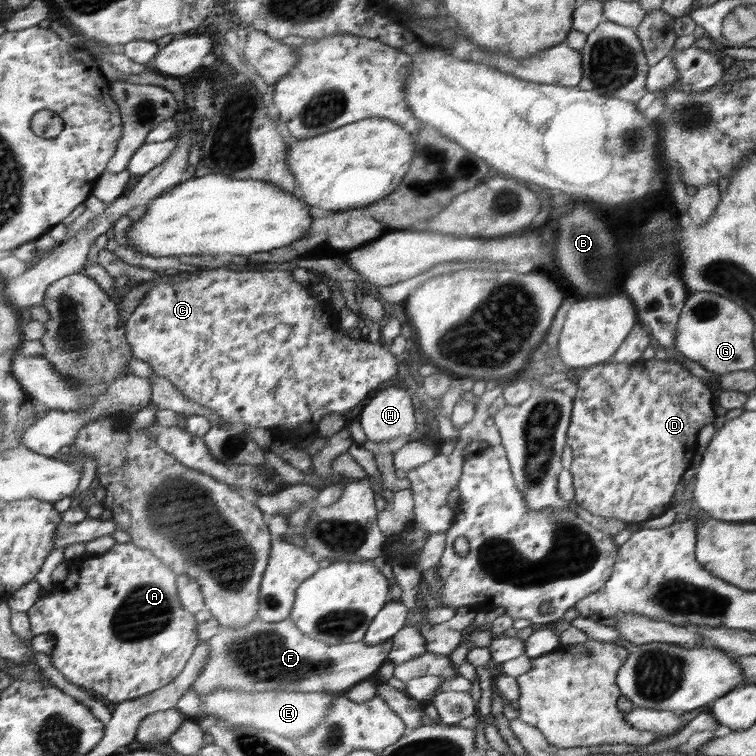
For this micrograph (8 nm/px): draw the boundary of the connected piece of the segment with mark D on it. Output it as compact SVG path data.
M656 357L652 359L638 359L636 362L615 362L606 361L600 365L586 367L577 381L578 391L576 392L576 414L571 414L572 430L567 431L567 445L571 448L573 459L570 465L570 472L573 476L573 486L575 501L590 514L603 516L606 519L622 520L626 524L638 524L642 520L650 520L660 516L670 498L674 496L676 486L682 478L682 474L688 470L694 448L696 448L696 430L702 430L702 426L712 423L714 420L714 410L712 410L712 390L708 388L706 380L702 382L700 377L692 376L688 370L684 370L681 364L676 364L673 360L660 361Z

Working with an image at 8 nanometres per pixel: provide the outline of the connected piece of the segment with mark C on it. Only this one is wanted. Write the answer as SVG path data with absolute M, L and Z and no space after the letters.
M218 266L218 268L202 268L202 271L197 274L184 272L182 276L172 276L172 280L166 283L151 282L151 289L126 321L125 336L134 358L148 362L156 375L170 380L190 400L209 408L212 414L220 416L220 420L223 420L224 423L242 423L248 427L254 426L266 428L266 430L278 428L278 430L292 432L292 436L296 437L308 428L316 428L316 424L322 420L322 416L326 416L330 412L338 412L338 414L344 412L345 415L348 410L352 410L354 406L364 402L366 396L372 390L376 390L382 382L390 380L398 370L398 362L396 362L394 354L388 352L379 341L372 343L364 337L348 340L344 336L345 328L340 328L338 316L334 316L336 313L336 309L328 310L322 301L316 302L314 296L306 290L306 285L294 280L292 271L282 271L276 266L276 268L262 268L262 270L248 268L242 272L234 272L227 269L226 266L222 266L222 268Z

